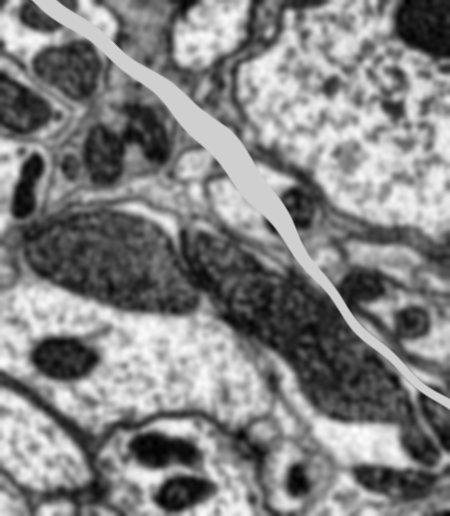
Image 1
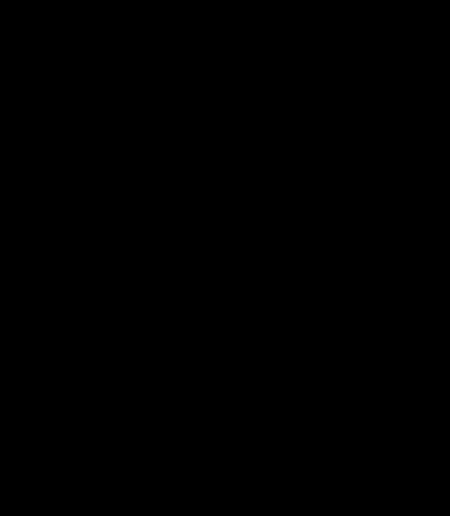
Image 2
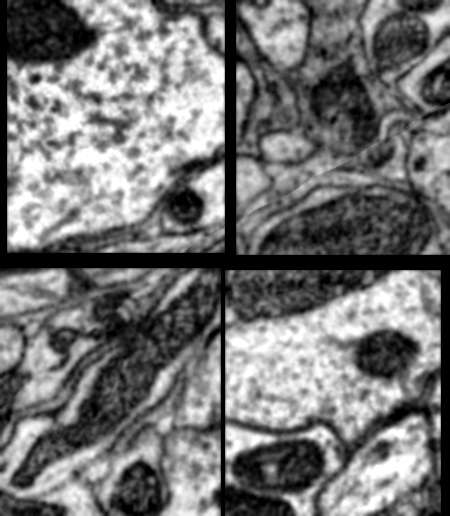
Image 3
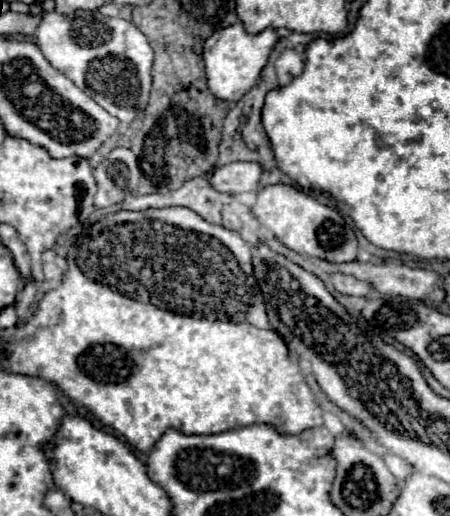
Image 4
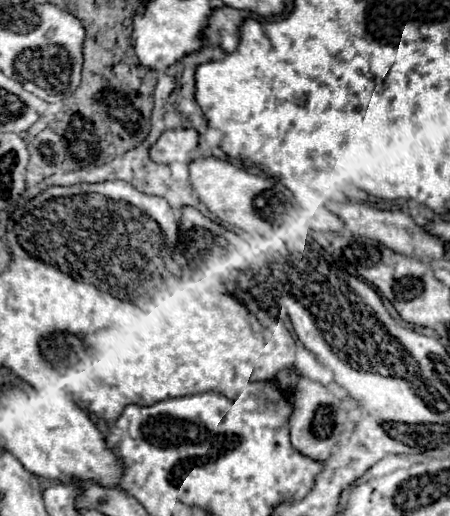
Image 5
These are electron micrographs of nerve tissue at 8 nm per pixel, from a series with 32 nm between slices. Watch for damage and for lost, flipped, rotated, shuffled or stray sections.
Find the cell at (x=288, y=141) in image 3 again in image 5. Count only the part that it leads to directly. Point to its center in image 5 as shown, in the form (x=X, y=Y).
(x=176, y=147)

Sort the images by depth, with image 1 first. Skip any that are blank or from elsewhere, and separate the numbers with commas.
1, 5, 4, 3

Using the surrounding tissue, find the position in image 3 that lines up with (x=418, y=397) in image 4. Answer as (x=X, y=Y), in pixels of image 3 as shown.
(x=77, y=404)

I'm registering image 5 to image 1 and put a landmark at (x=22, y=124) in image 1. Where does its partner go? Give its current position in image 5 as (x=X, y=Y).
(x=0, y=119)

